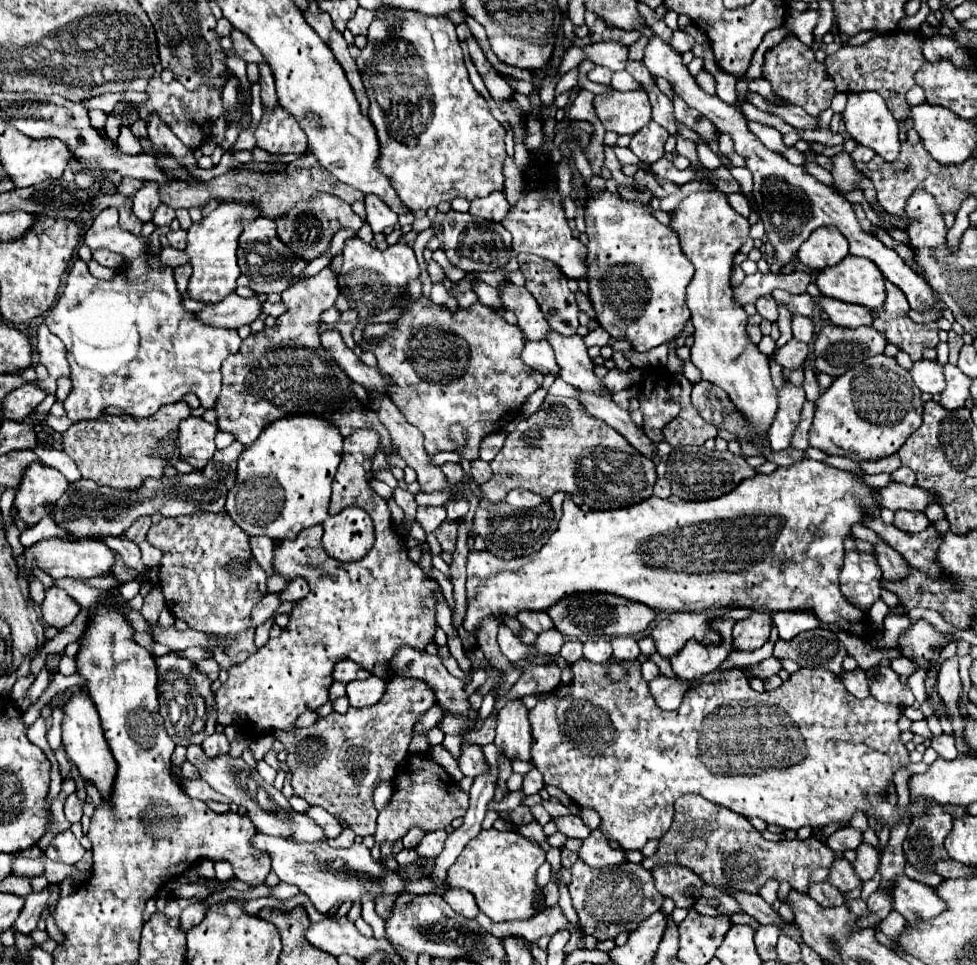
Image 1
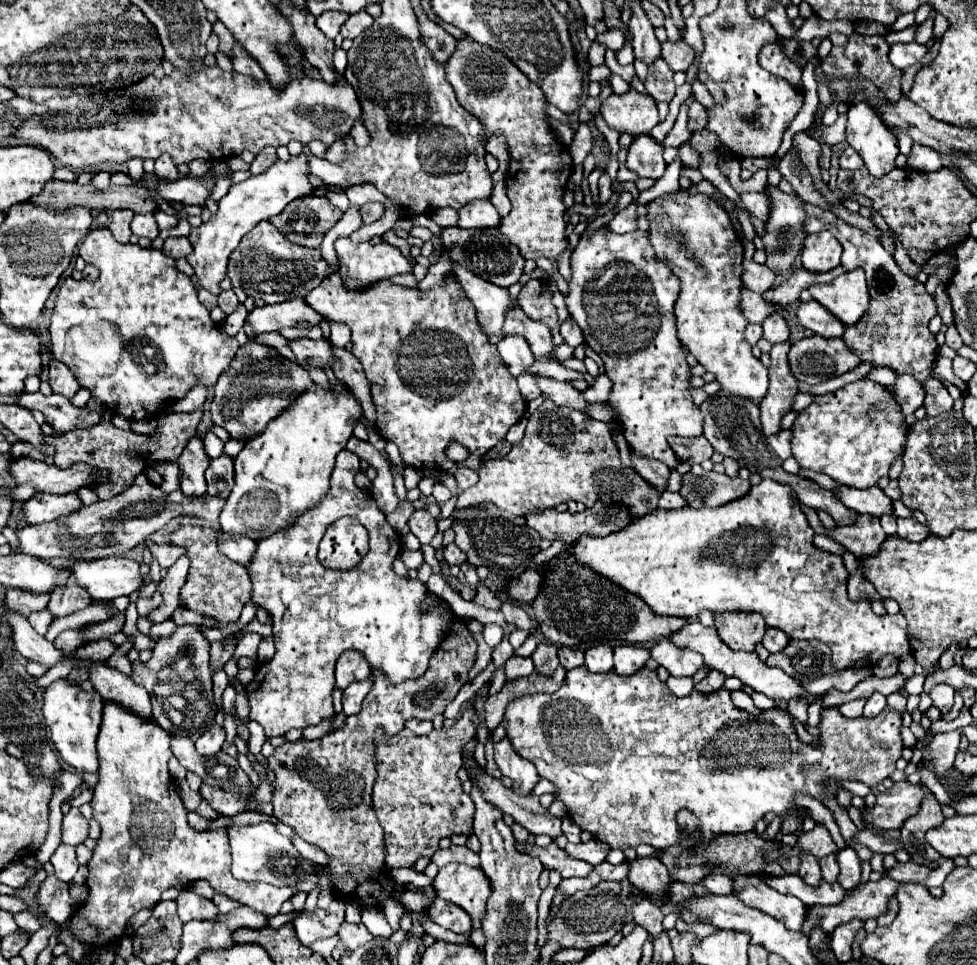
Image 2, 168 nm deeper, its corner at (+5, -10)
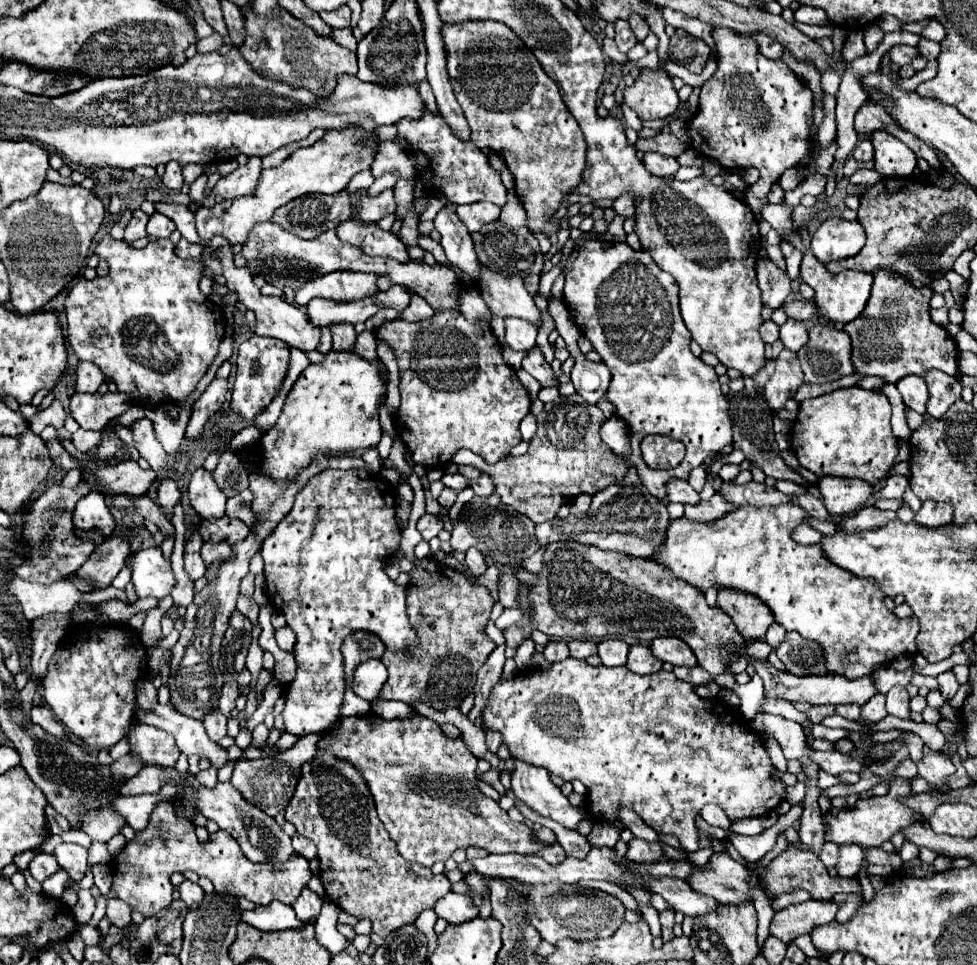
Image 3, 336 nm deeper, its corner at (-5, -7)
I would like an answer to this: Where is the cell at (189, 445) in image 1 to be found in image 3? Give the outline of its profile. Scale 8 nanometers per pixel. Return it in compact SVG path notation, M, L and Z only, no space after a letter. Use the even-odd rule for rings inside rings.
M197 469L189 483L189 501L197 515L205 521L219 519L225 515L225 501L227 497L215 485L213 475L205 469Z

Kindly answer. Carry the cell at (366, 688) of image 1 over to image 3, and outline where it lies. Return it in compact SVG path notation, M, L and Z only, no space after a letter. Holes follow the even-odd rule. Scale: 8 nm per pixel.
M371 659L355 669L351 689L361 699L373 701L379 695L385 681L387 681L387 667L379 659Z

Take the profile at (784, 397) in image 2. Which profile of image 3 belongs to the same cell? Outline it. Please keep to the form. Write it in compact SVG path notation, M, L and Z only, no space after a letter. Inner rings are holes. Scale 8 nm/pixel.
M783 349L781 355L775 359L775 363L777 363L775 373L765 383L763 393L769 405L775 411L779 411L785 405L785 401L795 395L795 389L803 383L803 371L797 355L789 349Z

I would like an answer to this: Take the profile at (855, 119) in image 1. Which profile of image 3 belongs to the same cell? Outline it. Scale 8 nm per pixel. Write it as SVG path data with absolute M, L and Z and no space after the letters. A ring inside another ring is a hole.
M875 131L871 135L875 147L875 169L885 177L911 177L917 167L917 157L905 143L887 131Z

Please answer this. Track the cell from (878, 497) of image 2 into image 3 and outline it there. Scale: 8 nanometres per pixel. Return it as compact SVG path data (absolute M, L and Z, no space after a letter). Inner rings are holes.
M819 477L817 489L823 497L825 509L831 515L841 515L853 511L857 505L865 503L869 497L875 495L873 487L861 479L845 479L845 477Z

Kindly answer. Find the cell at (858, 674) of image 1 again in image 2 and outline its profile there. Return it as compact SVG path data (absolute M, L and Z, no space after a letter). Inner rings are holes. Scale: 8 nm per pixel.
M855 698L855 700L847 702L847 704L841 704L841 706L839 706L839 708L841 708L841 714L843 714L843 716L849 716L849 718L857 718L857 716L863 714L865 702L867 702L867 698Z

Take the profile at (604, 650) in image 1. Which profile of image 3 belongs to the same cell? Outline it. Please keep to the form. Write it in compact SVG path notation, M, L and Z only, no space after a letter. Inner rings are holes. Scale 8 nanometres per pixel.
M605 639L599 643L599 657L605 667L619 667L627 663L629 645L619 639Z

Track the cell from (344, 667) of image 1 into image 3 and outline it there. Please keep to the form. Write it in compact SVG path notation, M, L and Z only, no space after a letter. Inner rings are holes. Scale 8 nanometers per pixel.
M353 631L341 645L345 673L351 677L351 673L359 663L369 659L379 659L383 651L385 651L385 645L379 639L379 635L369 631Z

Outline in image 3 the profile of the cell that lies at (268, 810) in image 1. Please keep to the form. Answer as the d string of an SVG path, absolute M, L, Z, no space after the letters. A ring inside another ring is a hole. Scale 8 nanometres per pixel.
M157 703L157 707L151 713L145 713L139 707L135 713L141 723L147 723L147 725L151 723L151 725L161 727L167 733L171 733L183 755L195 753L197 757L209 757L215 767L223 767L227 763L227 751L223 747L215 745L207 737L201 721L185 717L179 711L171 709L169 705L161 705L161 703Z

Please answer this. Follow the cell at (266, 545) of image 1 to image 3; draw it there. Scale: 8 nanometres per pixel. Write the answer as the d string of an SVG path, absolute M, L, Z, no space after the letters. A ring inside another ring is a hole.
M221 517L217 521L203 521L199 527L203 541L211 541L211 543L229 543L233 545L235 541L243 541L243 537L247 537L249 527L239 521L239 519L229 519L229 517Z

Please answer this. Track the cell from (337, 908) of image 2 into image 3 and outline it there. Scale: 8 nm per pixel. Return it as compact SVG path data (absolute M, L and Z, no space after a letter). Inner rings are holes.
M303 887L301 895L297 897L297 901L295 901L291 907L295 909L297 917L305 921L307 917L317 917L317 915L319 915L321 903L323 903L323 901L321 901L309 887Z

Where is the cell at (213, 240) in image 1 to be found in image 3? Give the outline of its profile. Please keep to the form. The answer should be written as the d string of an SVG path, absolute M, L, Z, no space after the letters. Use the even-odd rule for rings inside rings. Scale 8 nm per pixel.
M349 125L341 131L335 131L335 129L325 131L323 139L319 139L315 145L297 149L281 165L265 169L263 177L259 179L259 191L255 195L223 199L213 209L199 207L195 217L197 217L197 231L199 231L201 239L211 239L215 235L223 235L235 247L243 245L243 239L251 231L251 225L271 219L273 211L277 207L285 205L287 201L307 195L307 193L343 191L355 173L371 169L371 163L377 153L377 145L379 145L379 137L375 131L363 131L355 125ZM361 141L367 141L367 145L359 145Z

